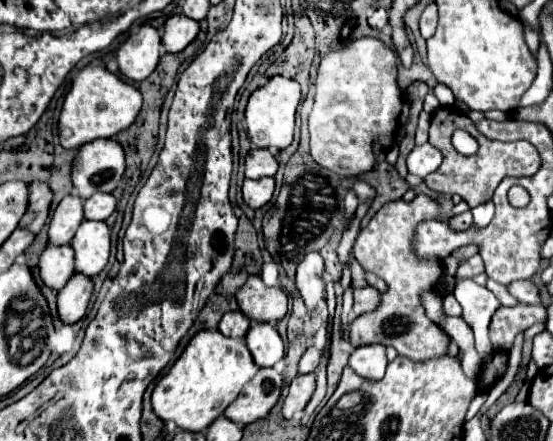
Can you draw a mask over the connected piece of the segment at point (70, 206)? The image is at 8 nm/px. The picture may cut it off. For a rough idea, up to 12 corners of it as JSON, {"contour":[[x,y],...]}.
{"contour":[[67,195],[49,223],[49,241],[71,243],[83,219],[83,199]]}

